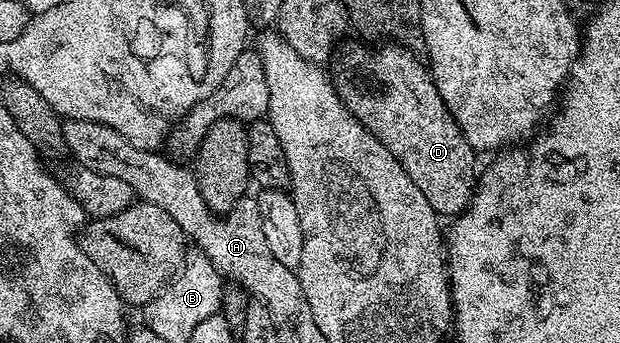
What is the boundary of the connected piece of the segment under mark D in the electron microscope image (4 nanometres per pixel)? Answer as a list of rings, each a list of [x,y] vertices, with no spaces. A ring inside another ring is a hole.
[[[361,42],[356,43],[342,43],[332,61],[333,87],[337,89],[339,98],[345,103],[346,110],[372,136],[379,138],[381,145],[397,159],[399,166],[403,166],[407,178],[411,178],[411,182],[415,182],[415,186],[423,190],[423,198],[431,202],[438,217],[460,216],[469,207],[479,183],[479,167],[477,168],[479,156],[471,146],[471,142],[463,138],[463,130],[449,113],[433,80],[432,72],[423,63],[420,55],[414,54],[404,46],[366,46]]]

